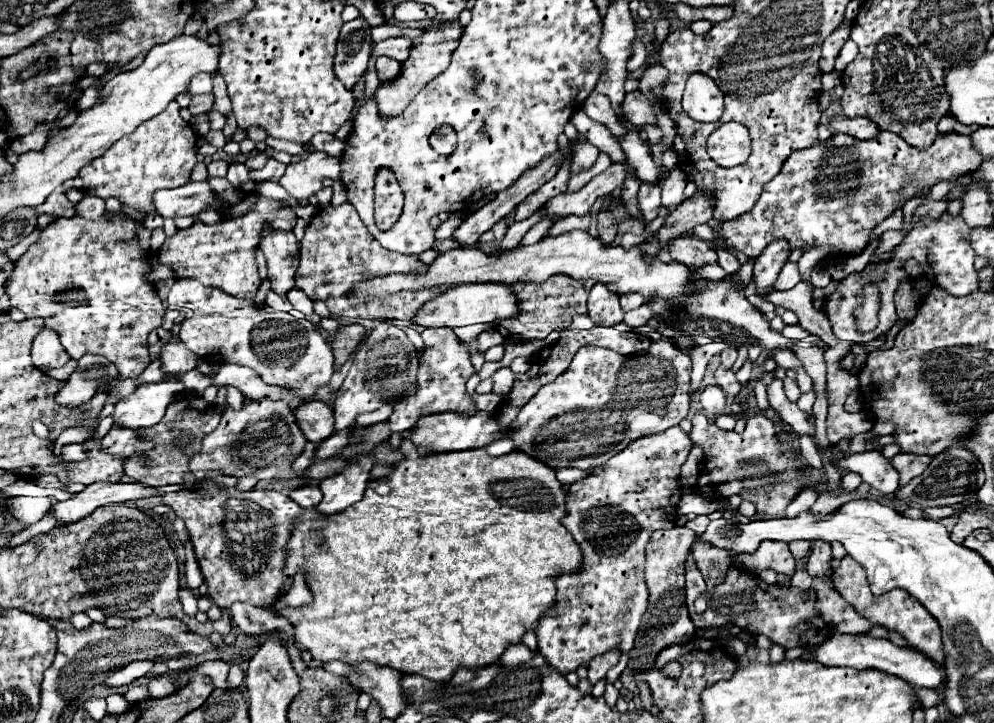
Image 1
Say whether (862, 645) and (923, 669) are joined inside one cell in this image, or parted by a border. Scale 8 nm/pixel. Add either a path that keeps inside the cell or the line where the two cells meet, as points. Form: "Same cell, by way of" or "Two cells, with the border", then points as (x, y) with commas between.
Same cell, by way of (895, 657)

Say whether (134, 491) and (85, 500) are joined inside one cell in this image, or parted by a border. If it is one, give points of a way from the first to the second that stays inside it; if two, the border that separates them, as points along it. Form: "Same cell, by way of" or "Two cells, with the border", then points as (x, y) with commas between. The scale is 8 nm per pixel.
Same cell, by way of (109, 491)

